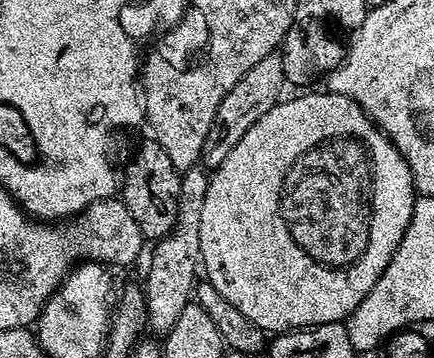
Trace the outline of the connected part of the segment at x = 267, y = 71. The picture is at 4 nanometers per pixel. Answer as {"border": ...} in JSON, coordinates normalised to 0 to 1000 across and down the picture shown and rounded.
{"border":[[[631,148],[606,159],[606,170],[597,170],[597,182],[588,182],[588,193],[571,198],[541,237],[541,249],[532,249],[532,260],[523,260],[523,271],[514,271],[514,282],[495,316],[495,338],[477,372],[477,394],[468,405],[463,455],[482,472],[507,466],[509,453],[523,439],[523,427],[532,427],[532,416],[541,416],[541,405],[551,405],[560,372],[569,372],[569,360],[578,360],[578,349],[588,349],[588,338],[597,338],[597,327],[606,327],[606,316],[615,316],[615,304],[624,304],[636,288],[647,285],[652,274],[647,251],[659,251],[659,243],[645,151]]]}

